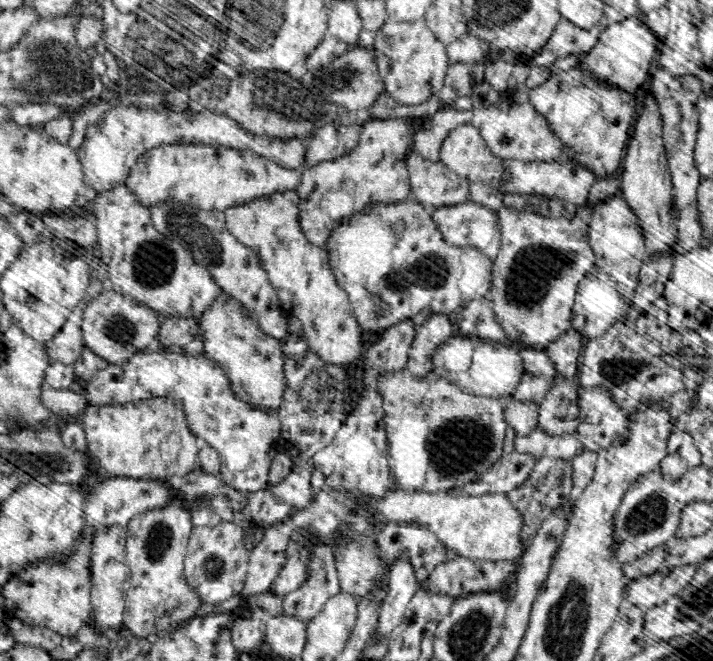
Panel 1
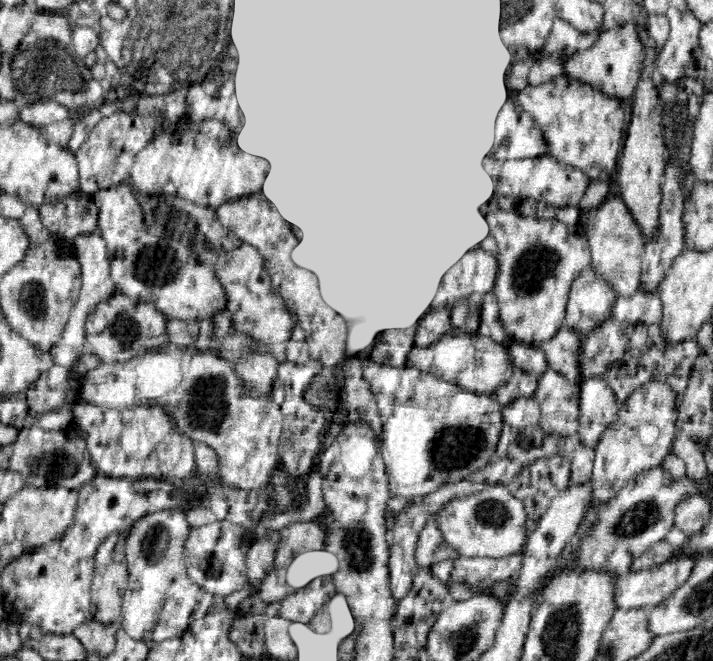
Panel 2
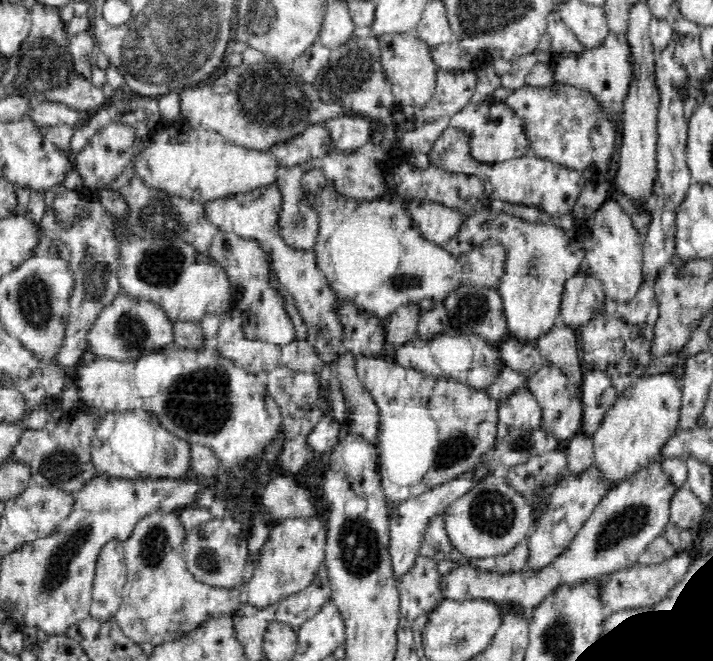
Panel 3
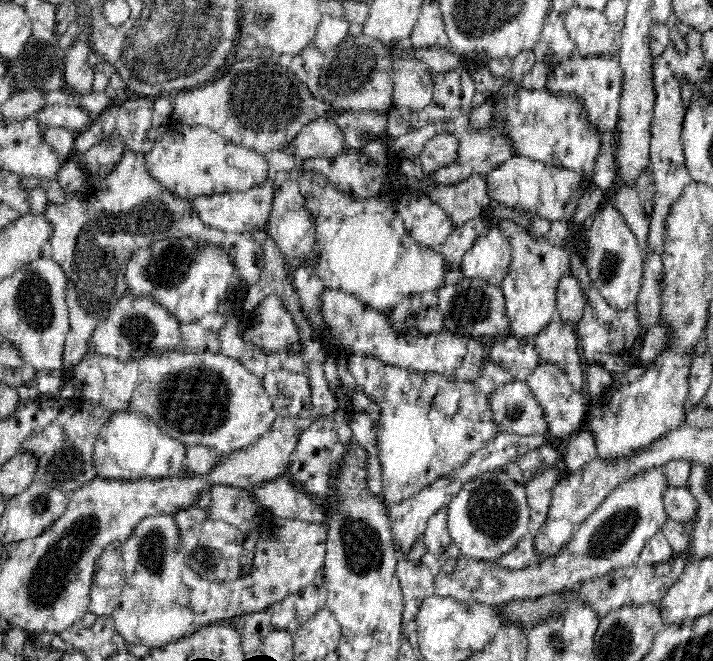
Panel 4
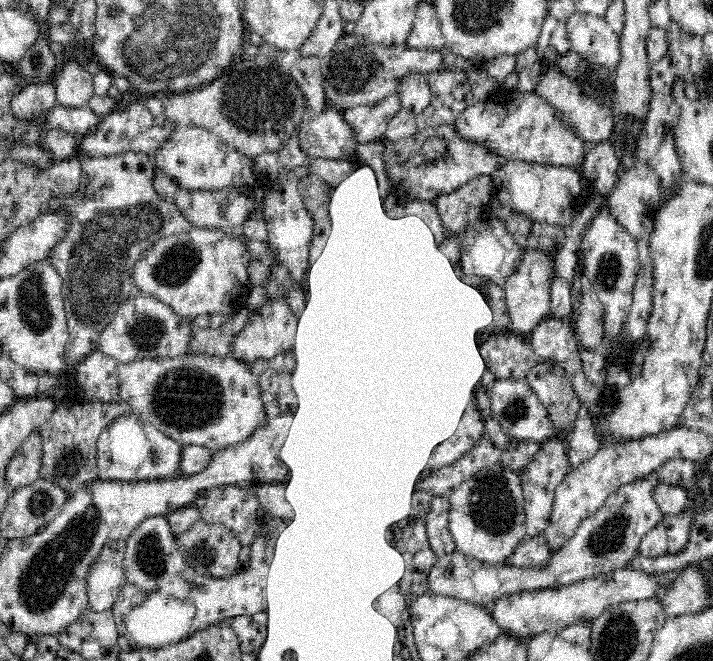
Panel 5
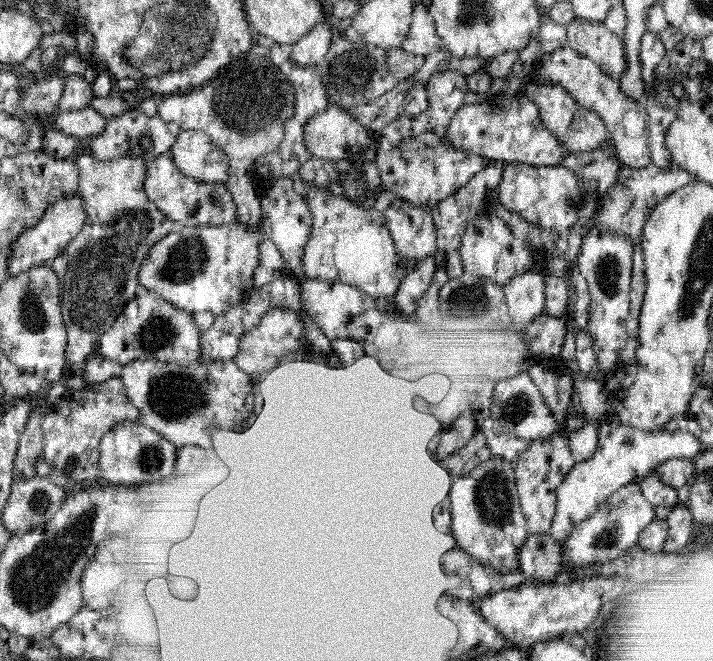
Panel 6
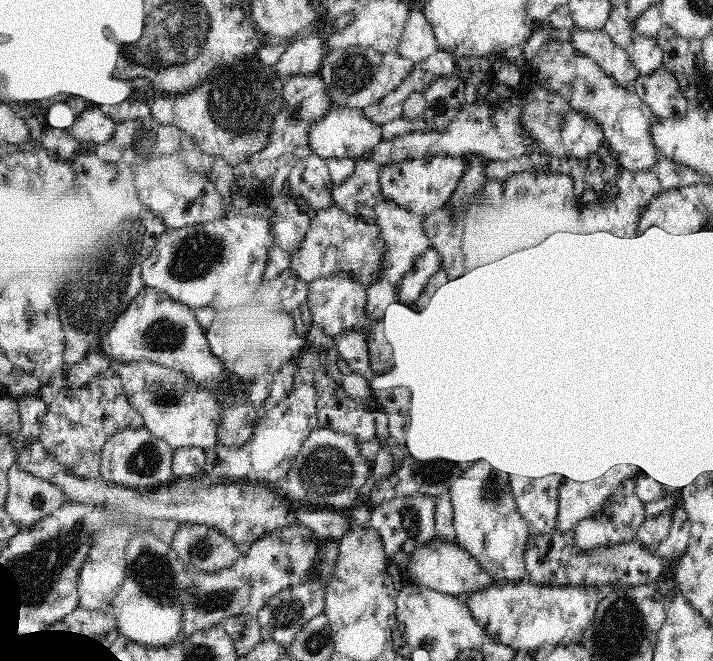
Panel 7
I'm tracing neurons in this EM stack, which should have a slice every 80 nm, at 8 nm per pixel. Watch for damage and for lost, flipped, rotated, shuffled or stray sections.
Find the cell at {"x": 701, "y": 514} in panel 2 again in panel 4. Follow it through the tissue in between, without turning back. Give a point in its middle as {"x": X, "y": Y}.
{"x": 682, "y": 507}

